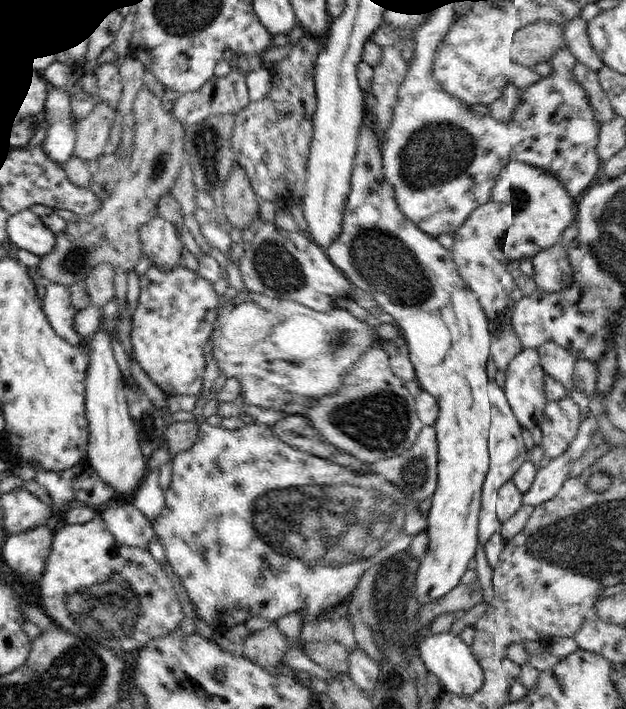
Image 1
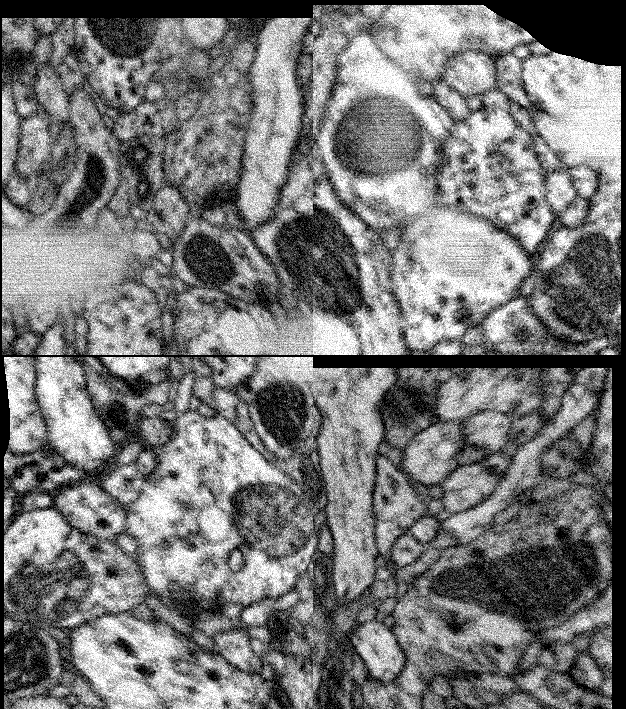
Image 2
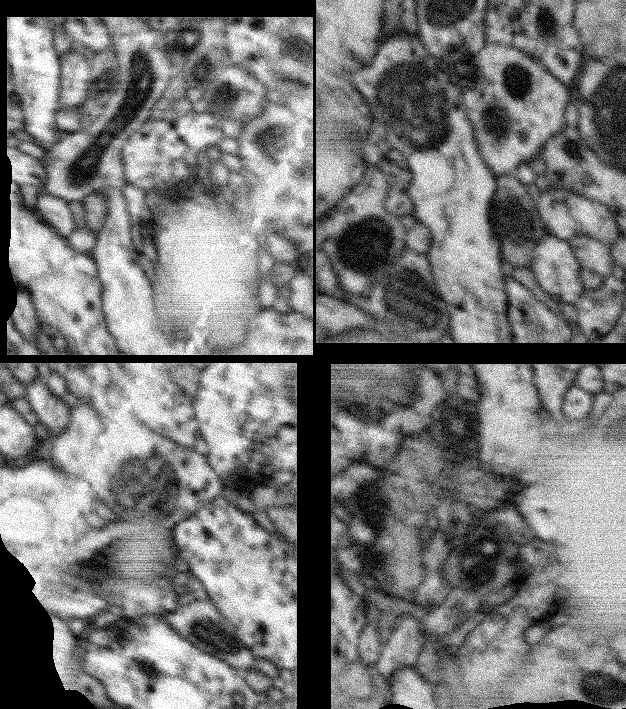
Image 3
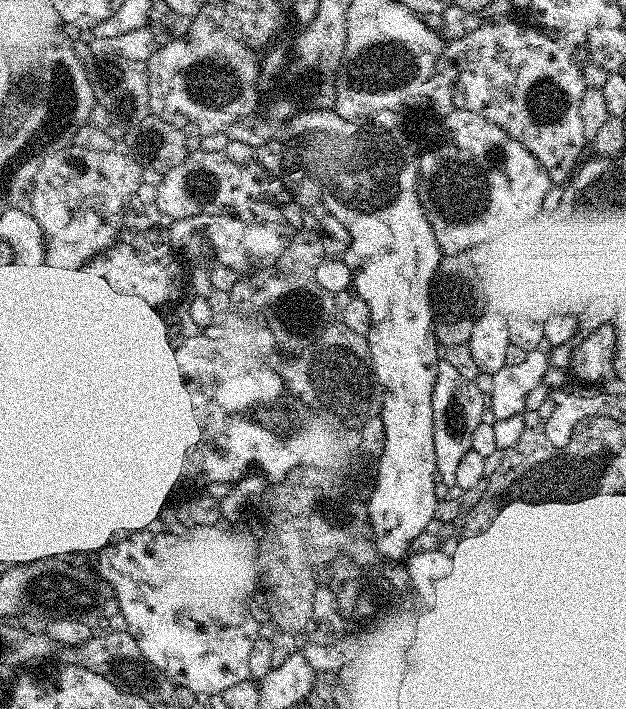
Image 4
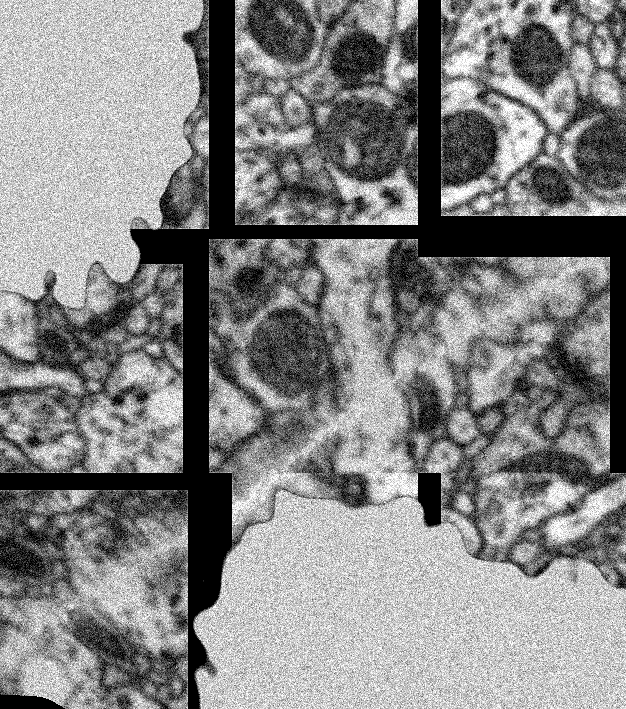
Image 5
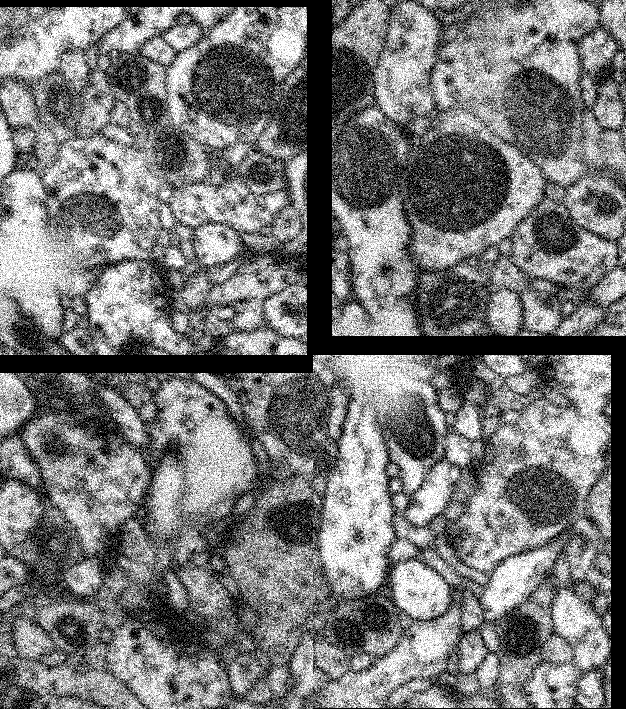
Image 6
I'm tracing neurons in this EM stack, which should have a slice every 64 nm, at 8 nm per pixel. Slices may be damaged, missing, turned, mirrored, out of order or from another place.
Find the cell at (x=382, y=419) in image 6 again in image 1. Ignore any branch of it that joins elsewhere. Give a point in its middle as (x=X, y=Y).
(x=504, y=445)

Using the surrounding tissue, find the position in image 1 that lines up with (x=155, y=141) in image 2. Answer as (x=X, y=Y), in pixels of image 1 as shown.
(x=222, y=122)

